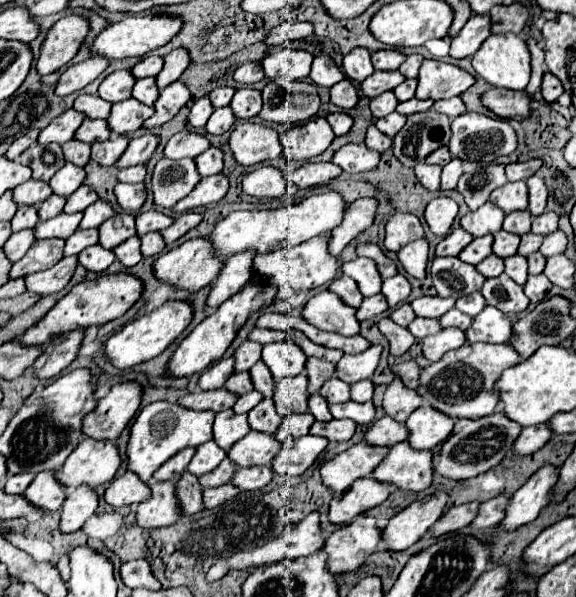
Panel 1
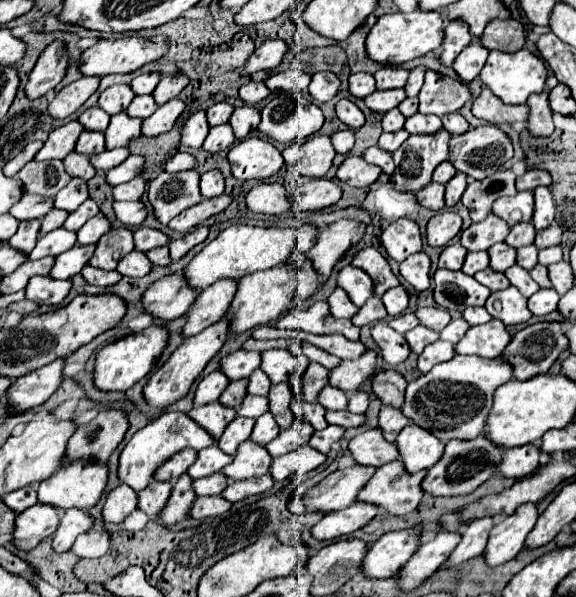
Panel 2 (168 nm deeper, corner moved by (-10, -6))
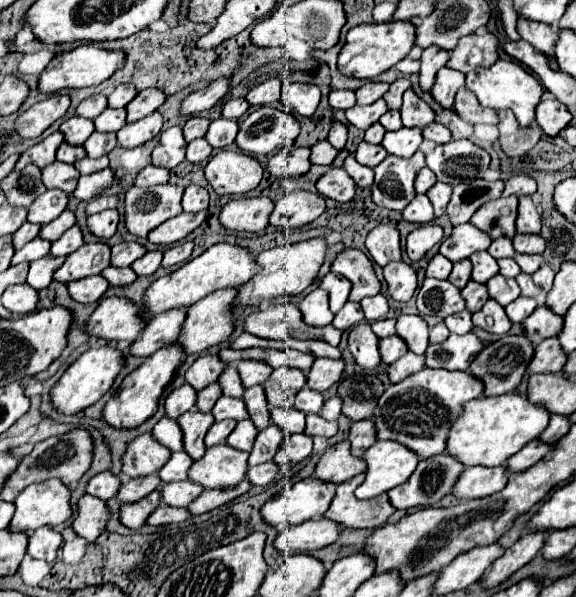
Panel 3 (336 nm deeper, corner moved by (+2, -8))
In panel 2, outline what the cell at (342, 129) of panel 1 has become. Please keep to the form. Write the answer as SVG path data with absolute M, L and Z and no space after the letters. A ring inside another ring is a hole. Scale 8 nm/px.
M346 129L346 131L340 131L340 133L334 133L332 137L332 145L336 149L336 153L350 153L352 147L354 147L354 131L352 129Z

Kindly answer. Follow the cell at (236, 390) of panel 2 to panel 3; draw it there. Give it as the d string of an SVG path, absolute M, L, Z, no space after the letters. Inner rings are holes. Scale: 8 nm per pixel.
M212 383L208 387L204 387L202 391L198 391L198 409L200 411L212 411L214 403L222 397L222 391L220 391L220 385L218 383Z

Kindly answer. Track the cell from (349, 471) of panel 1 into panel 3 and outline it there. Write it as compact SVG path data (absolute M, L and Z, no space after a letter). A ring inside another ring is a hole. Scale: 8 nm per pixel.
M308 477L270 499L262 507L262 517L270 525L300 525L308 519L322 517L328 511L334 493L334 483Z

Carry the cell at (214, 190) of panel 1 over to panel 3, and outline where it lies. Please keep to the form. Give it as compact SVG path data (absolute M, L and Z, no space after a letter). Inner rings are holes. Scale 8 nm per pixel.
M198 211L198 213L180 213L168 221L164 221L160 227L152 229L148 233L148 239L156 245L172 245L176 241L182 241L188 233L192 233L200 223L208 217L208 211Z

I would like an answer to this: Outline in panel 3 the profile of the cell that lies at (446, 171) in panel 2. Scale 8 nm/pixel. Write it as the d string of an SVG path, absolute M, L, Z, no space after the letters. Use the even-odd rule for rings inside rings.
M424 167L424 169L420 169L418 171L418 177L416 177L416 193L426 193L432 185L436 183L436 175L434 175L434 171L430 171L428 167Z

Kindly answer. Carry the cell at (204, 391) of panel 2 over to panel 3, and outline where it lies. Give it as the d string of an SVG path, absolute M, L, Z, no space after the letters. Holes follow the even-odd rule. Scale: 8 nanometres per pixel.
M188 383L182 385L182 387L178 387L178 389L174 389L174 391L166 397L166 401L164 401L168 417L176 419L178 415L194 409L194 407L196 407L196 397L198 397L196 389L192 389L192 385L188 385Z

